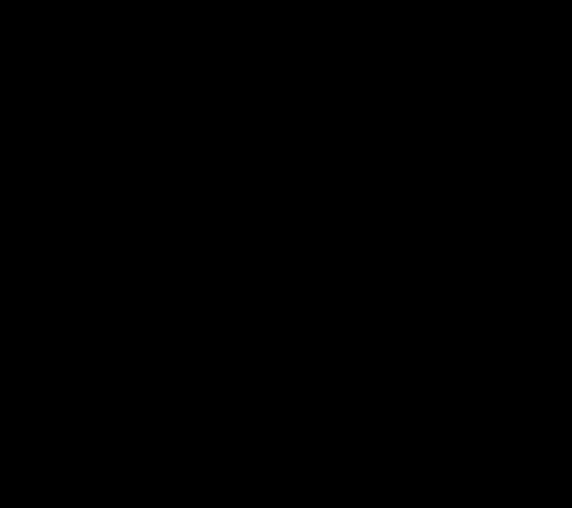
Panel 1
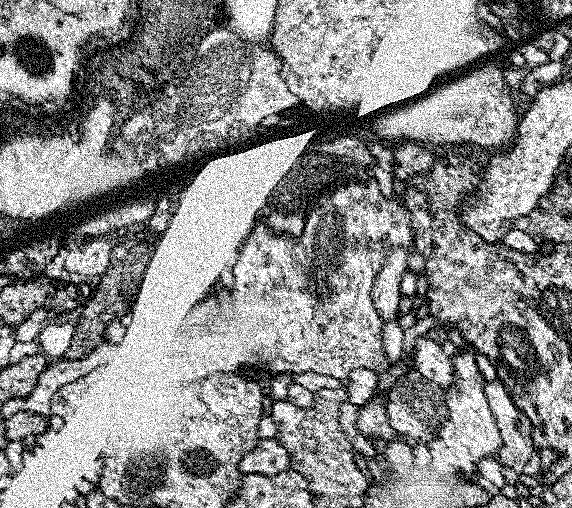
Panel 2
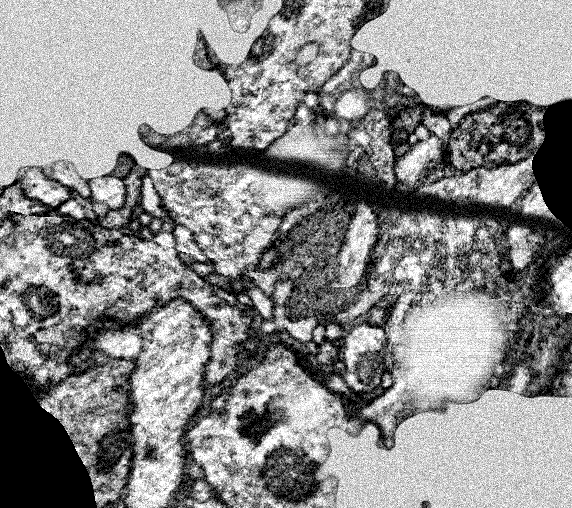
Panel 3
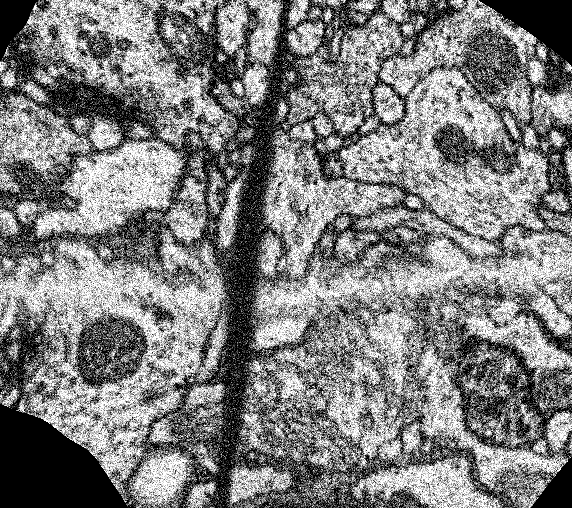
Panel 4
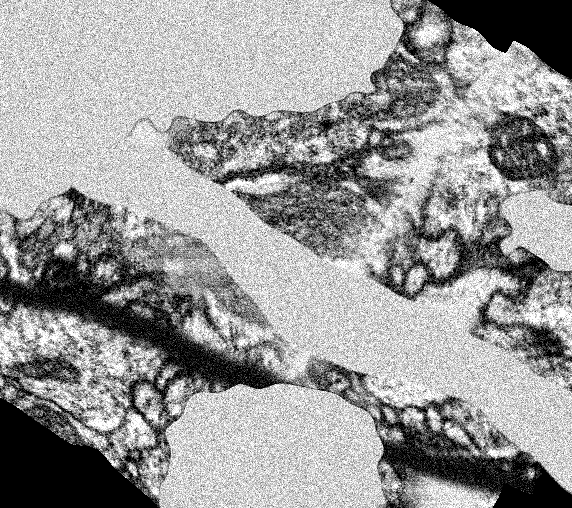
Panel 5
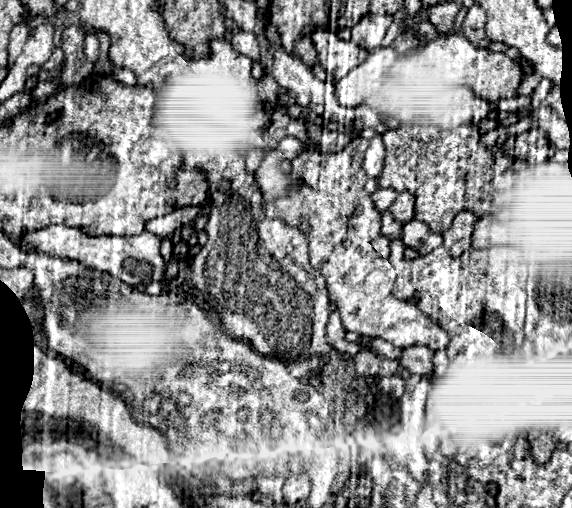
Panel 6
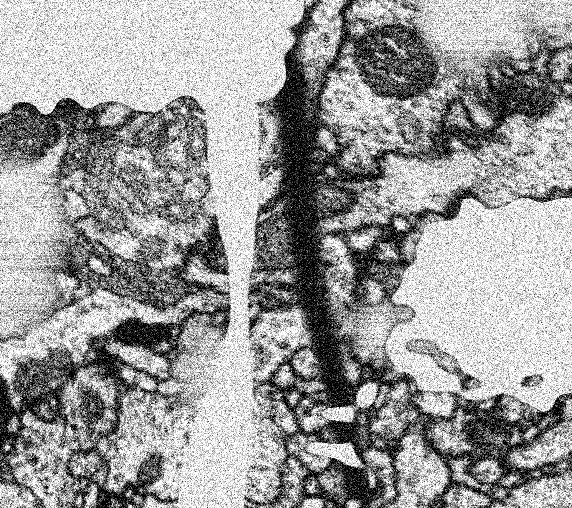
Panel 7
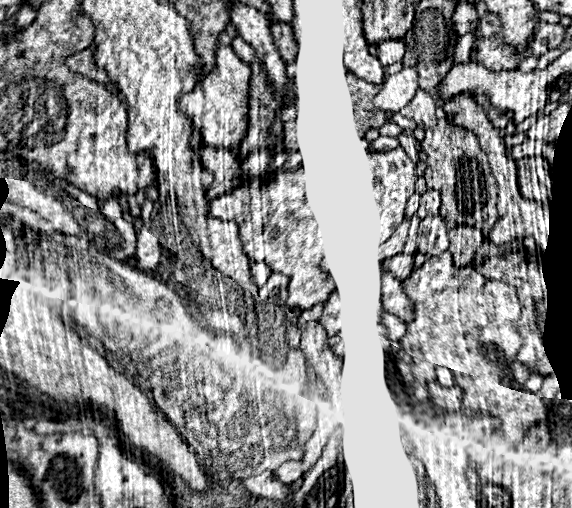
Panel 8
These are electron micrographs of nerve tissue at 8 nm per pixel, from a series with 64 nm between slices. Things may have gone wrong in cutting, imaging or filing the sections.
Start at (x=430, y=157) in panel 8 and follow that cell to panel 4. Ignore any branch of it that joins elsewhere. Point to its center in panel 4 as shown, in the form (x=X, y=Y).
(x=341, y=86)

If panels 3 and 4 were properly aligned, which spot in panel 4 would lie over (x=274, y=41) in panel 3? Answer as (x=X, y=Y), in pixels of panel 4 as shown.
(x=458, y=155)

